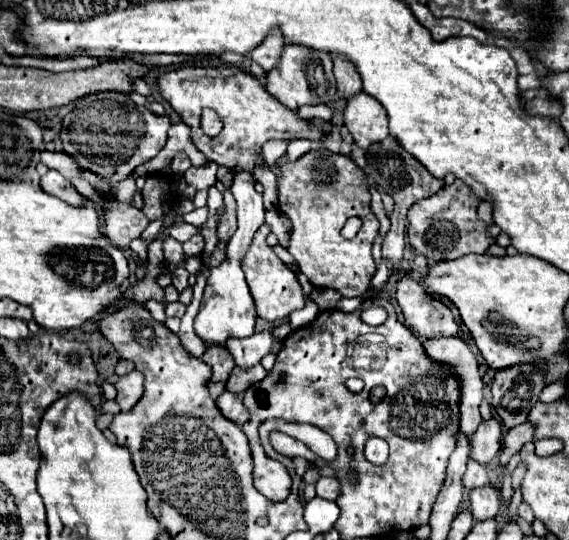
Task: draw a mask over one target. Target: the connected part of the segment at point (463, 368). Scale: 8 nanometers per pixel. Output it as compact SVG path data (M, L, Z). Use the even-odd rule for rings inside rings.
M435 338L433 342L425 340L423 348L427 352L427 356L437 362L439 366L447 368L449 372L453 372L453 376L457 378L459 384L459 392L461 392L461 400L459 400L459 426L461 430L465 430L465 434L473 434L473 430L477 430L481 416L479 416L479 404L483 400L483 380L479 376L479 366L477 366L477 358L473 356L473 352L467 348L467 344L461 338Z

